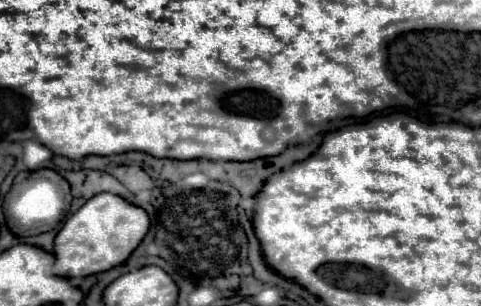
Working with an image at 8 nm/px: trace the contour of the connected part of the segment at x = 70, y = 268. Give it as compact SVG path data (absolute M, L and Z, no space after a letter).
M112 192L96 194L78 212L74 212L62 226L54 242L56 266L54 274L66 278L80 278L98 272L106 272L130 258L142 238L150 230L148 212L140 206L126 202Z

